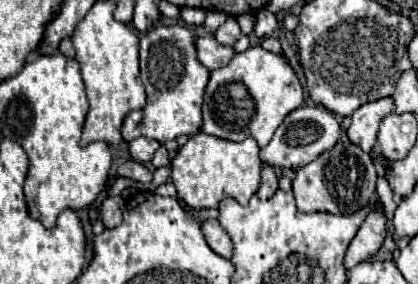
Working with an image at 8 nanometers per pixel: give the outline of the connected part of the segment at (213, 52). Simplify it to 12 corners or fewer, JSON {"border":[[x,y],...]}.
{"border":[[213,35],[197,37],[197,59],[209,71],[225,67],[235,55]]}

